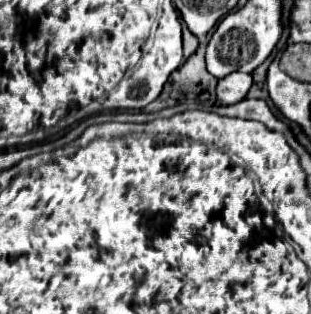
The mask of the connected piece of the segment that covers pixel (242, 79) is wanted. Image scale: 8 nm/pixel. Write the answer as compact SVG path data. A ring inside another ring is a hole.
M232 72L226 78L218 80L216 84L216 96L222 106L238 104L246 98L246 94L252 86L252 75L242 72Z

